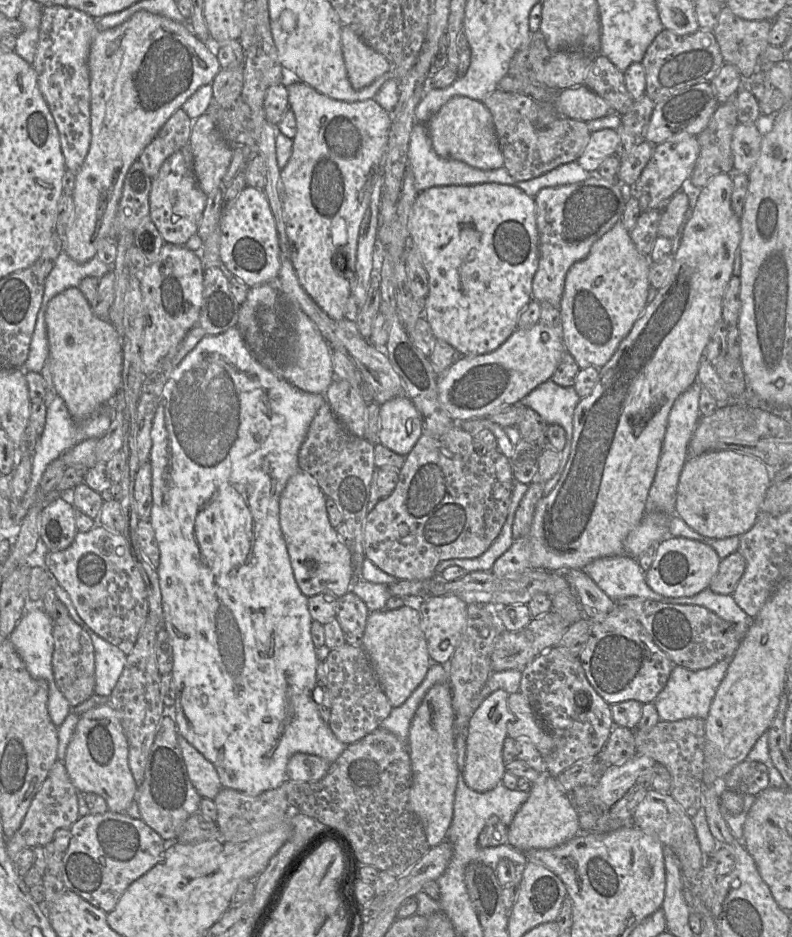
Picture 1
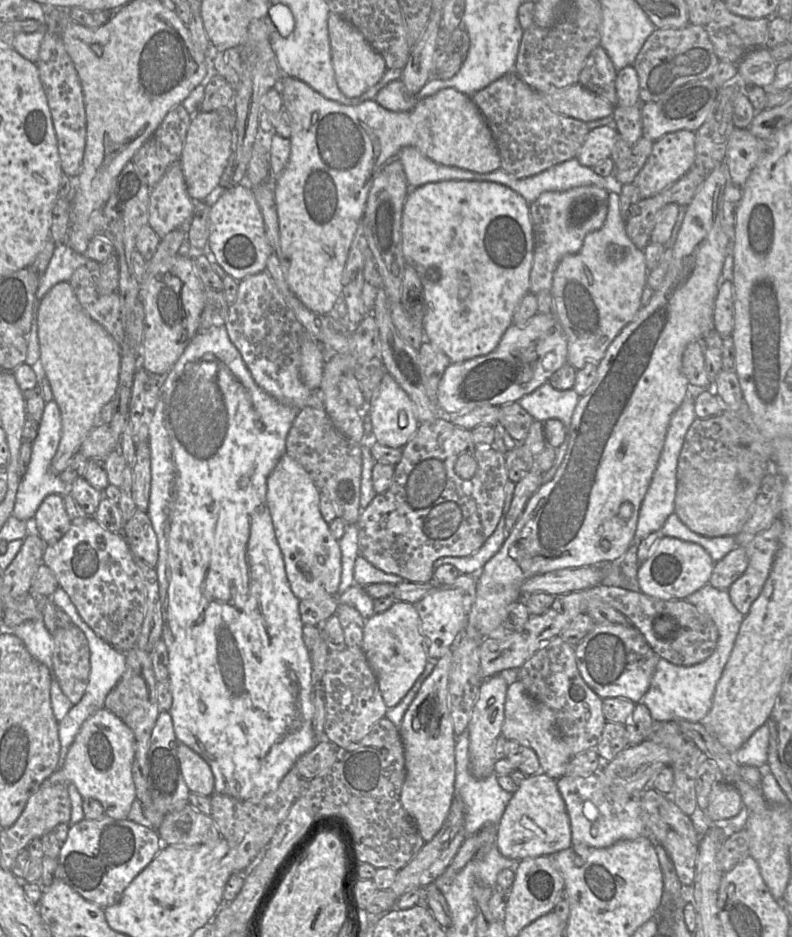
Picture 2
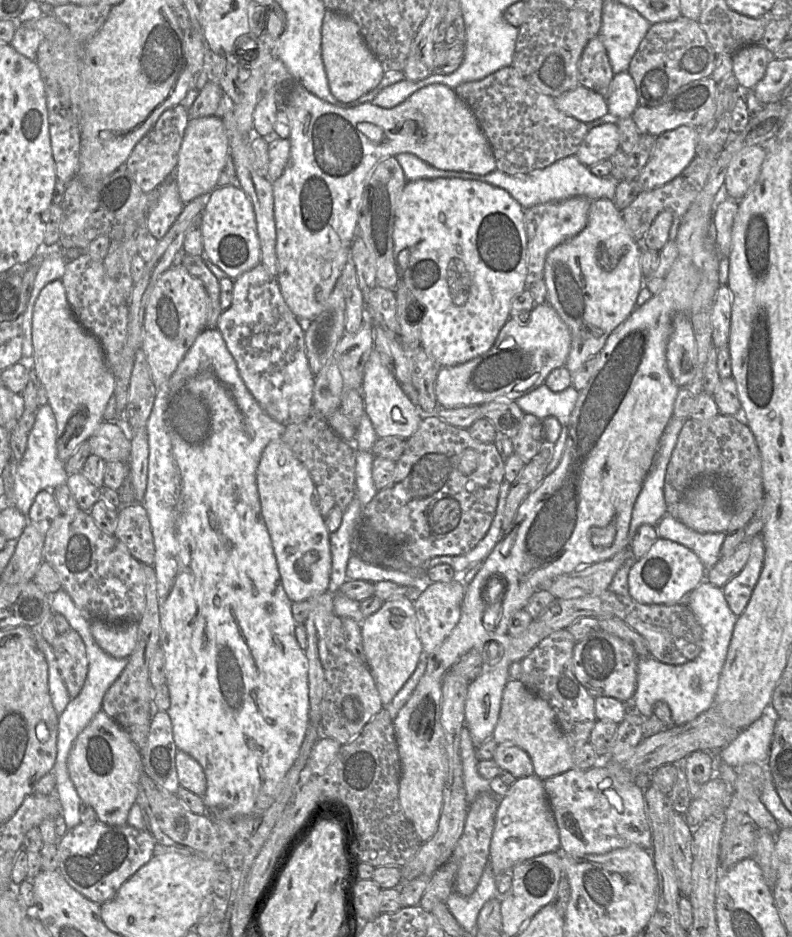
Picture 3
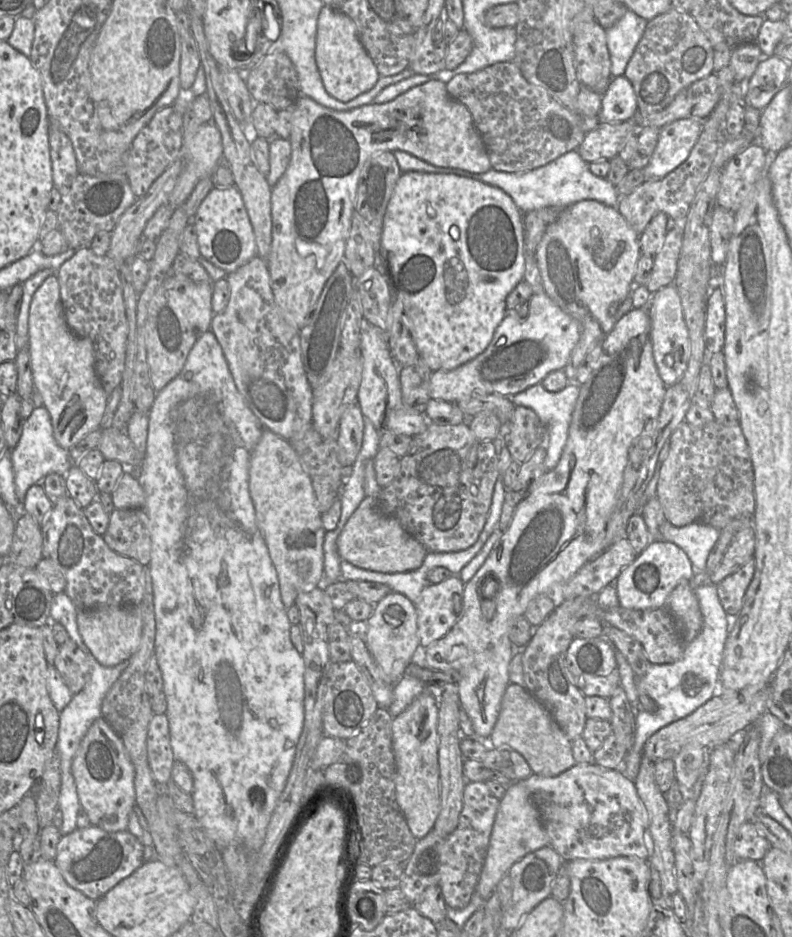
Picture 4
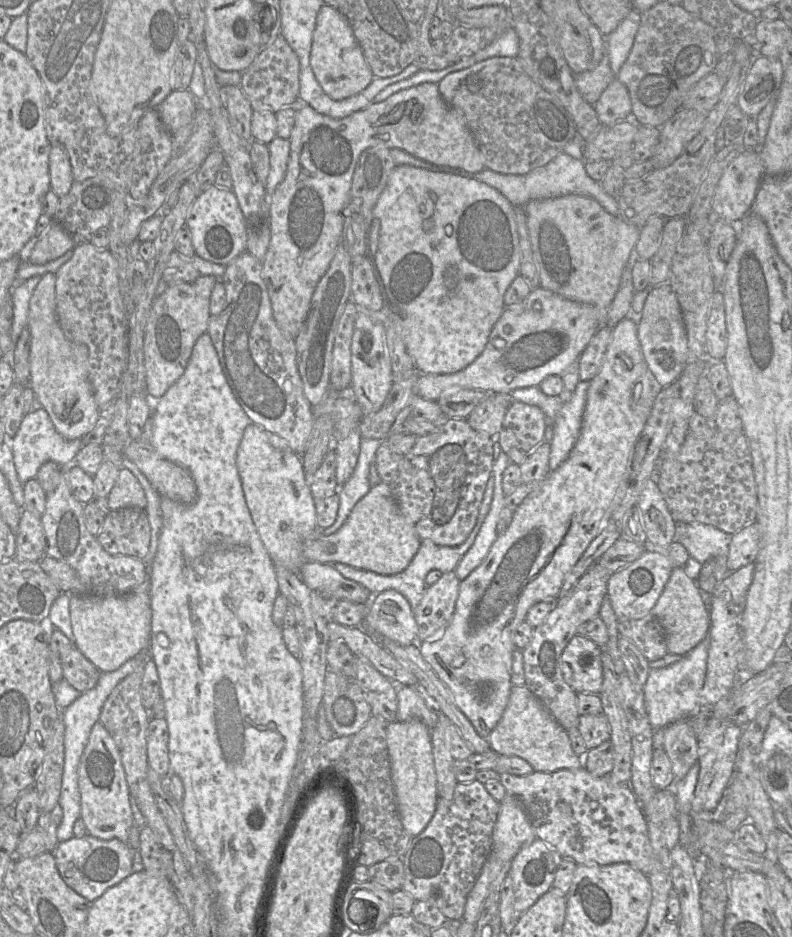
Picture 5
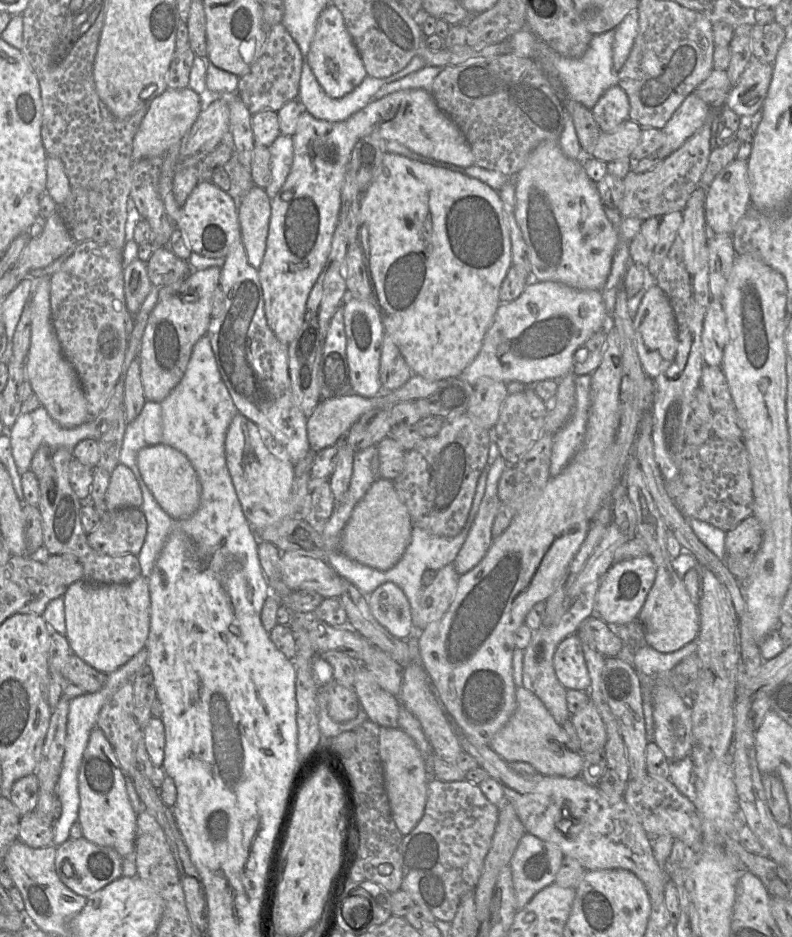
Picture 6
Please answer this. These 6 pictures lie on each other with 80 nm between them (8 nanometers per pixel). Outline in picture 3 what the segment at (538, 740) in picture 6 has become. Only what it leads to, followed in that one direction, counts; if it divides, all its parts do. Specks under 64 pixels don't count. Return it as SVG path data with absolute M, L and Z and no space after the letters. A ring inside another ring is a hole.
M511 679L504 688L500 716L492 738L499 745L512 744L525 750L532 760L534 774L543 780L564 773L574 767L573 748L559 728L554 710L546 701L529 691L520 680Z

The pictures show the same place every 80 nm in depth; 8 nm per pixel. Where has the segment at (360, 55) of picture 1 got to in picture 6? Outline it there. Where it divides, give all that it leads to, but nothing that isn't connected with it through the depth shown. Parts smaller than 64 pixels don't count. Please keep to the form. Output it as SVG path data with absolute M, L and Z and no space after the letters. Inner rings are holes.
M334 4L327 5L319 15L308 52L308 63L324 92L334 99L349 94L367 76L358 49L346 28L344 18Z

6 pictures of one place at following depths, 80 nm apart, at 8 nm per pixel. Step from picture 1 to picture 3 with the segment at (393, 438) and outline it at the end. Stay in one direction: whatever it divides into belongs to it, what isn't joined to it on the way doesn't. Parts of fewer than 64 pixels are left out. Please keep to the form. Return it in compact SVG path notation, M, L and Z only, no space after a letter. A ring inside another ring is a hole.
M375 348L365 365L361 393L365 414L369 417L378 438L399 437L408 440L417 431L423 416L403 392L383 356Z

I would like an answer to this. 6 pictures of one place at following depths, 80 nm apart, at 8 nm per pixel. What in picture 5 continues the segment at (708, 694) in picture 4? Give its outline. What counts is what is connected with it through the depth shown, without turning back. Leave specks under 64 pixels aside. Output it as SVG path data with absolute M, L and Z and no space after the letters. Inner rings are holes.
M706 637L681 660L667 667L649 670L643 690L645 709L654 729L689 718L700 708L700 692L706 677L707 657L708 639Z

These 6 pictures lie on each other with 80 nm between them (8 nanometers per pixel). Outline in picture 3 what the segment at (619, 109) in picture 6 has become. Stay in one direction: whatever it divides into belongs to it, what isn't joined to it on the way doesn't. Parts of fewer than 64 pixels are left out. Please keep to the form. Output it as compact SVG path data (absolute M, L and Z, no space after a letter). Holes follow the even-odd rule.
M628 71L614 75L605 98L611 117L615 119L631 117L639 103L635 82Z

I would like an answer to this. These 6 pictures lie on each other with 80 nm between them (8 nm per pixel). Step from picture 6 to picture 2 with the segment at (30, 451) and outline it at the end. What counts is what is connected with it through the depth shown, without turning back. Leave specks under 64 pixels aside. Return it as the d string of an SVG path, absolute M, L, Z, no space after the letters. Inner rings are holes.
M50 401L45 404L41 421L38 423L37 436L31 443L31 458L28 468L21 478L12 516L22 521L32 521L38 507L44 498L50 494L58 494L62 497L69 493L68 484L64 483L60 475L51 471L51 462L55 456L62 433L61 413L58 404Z

